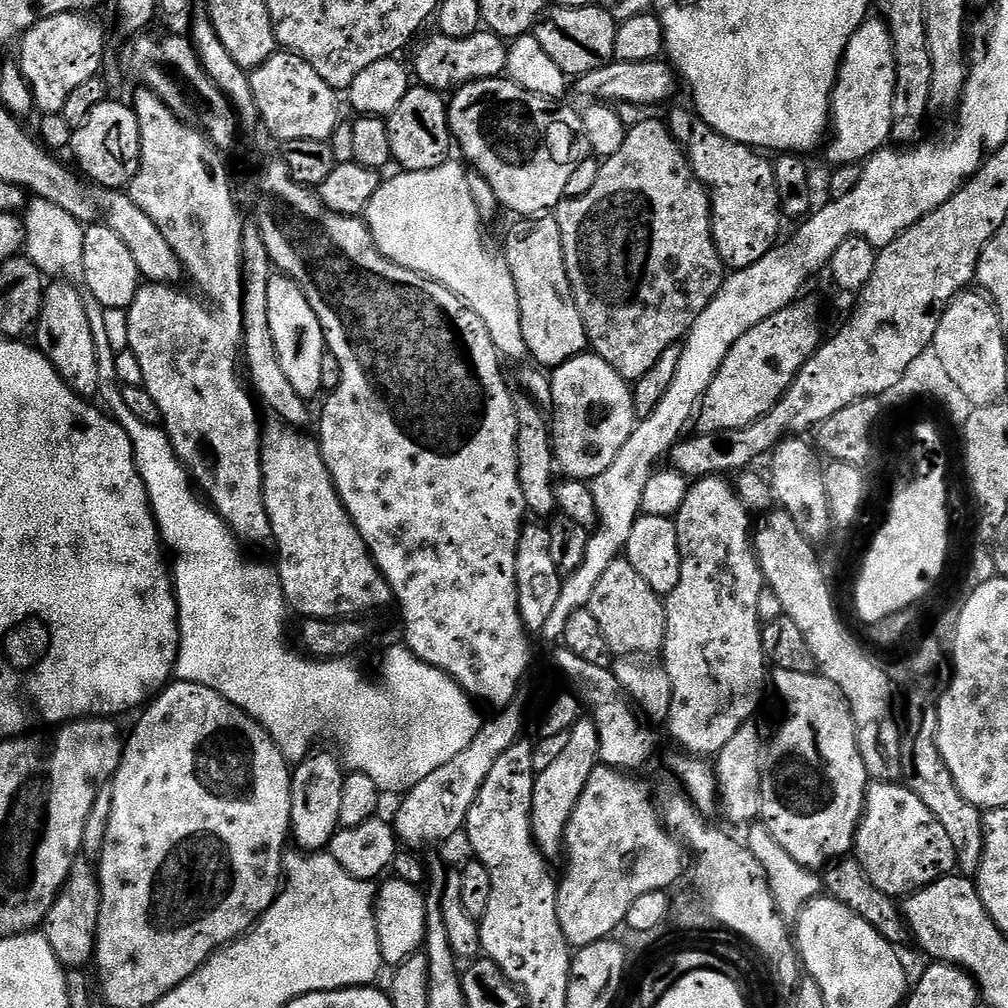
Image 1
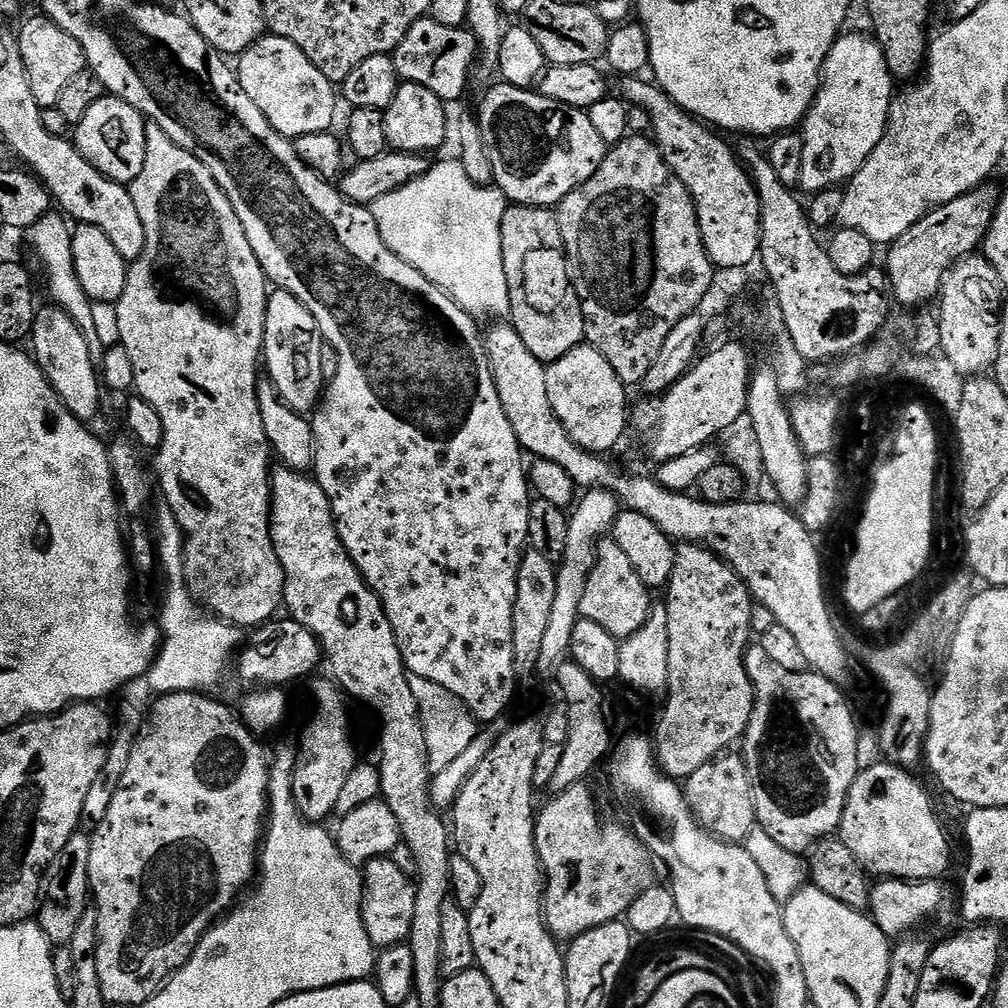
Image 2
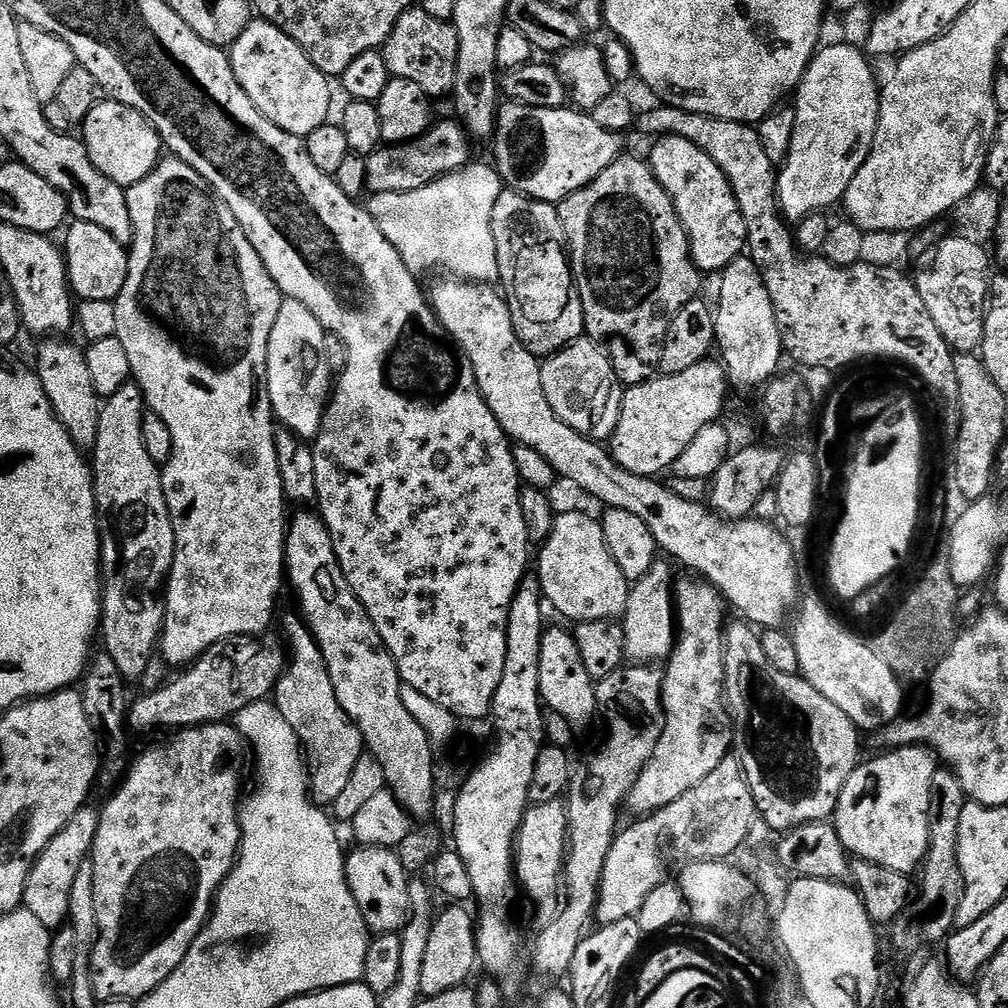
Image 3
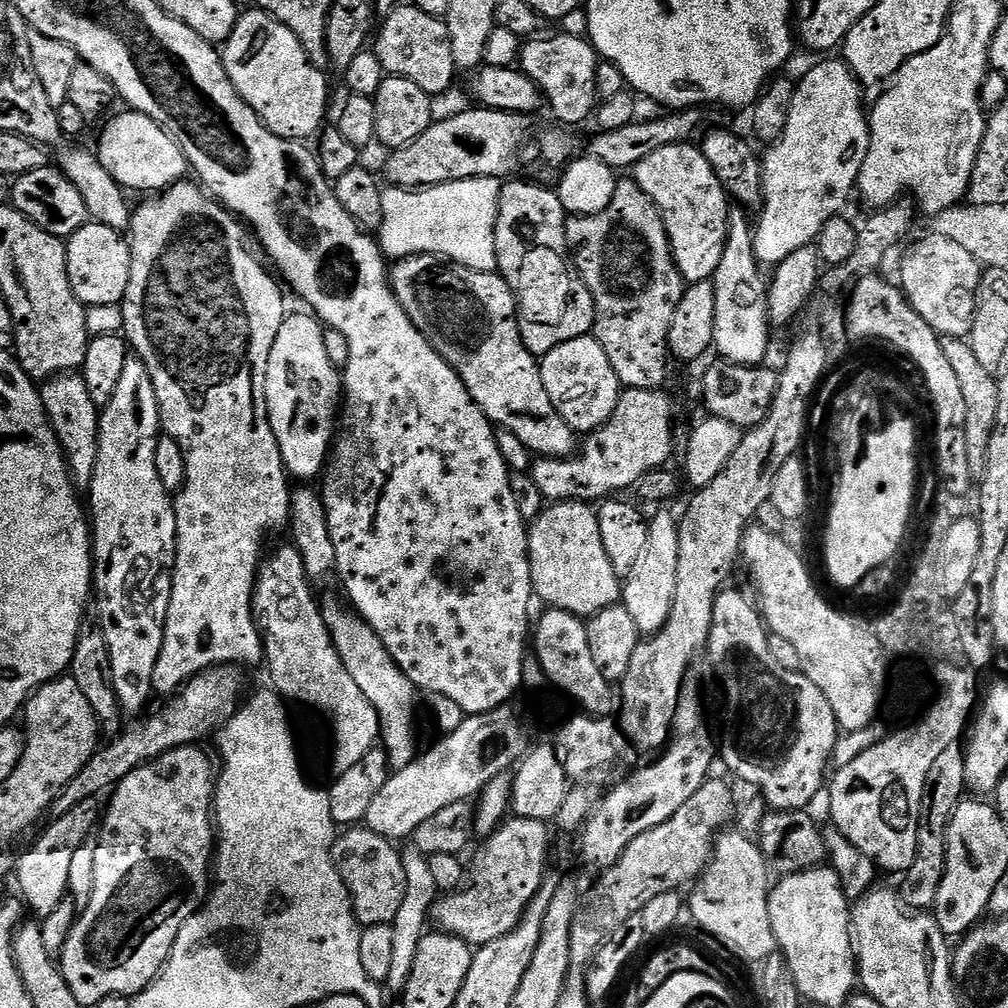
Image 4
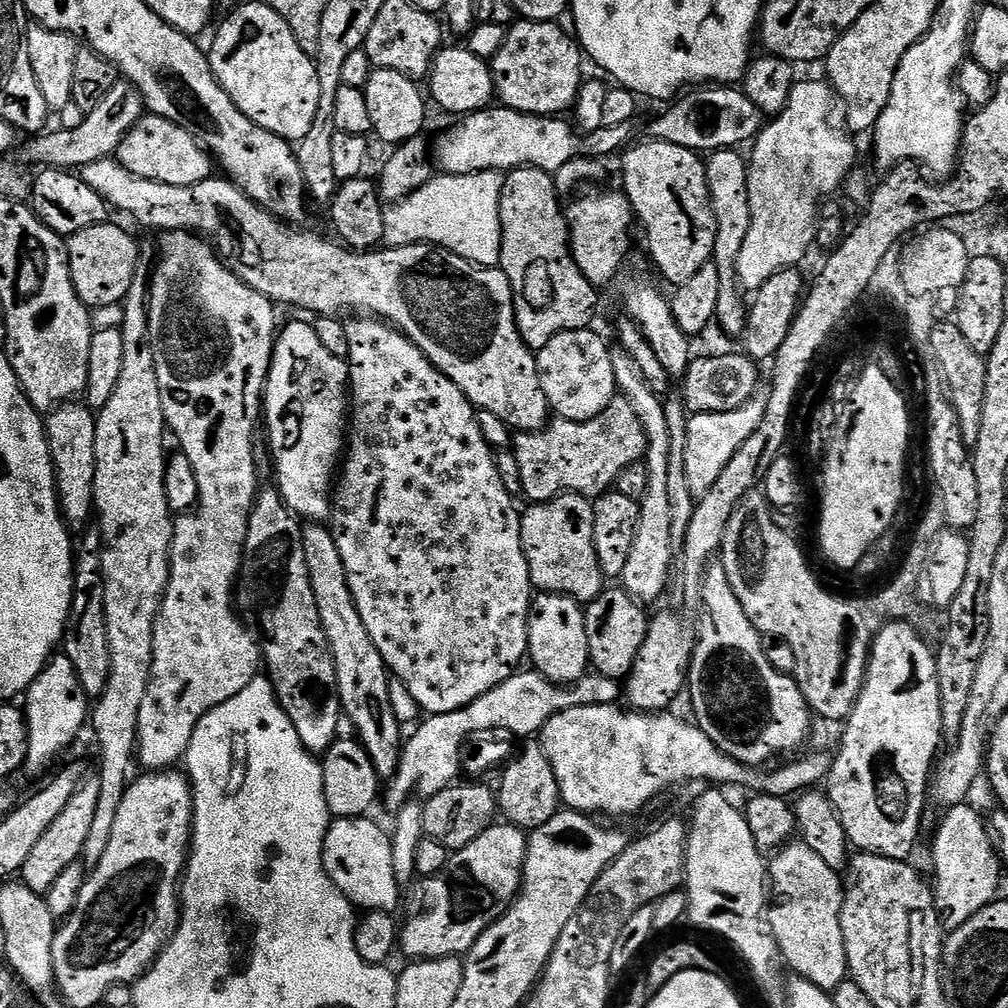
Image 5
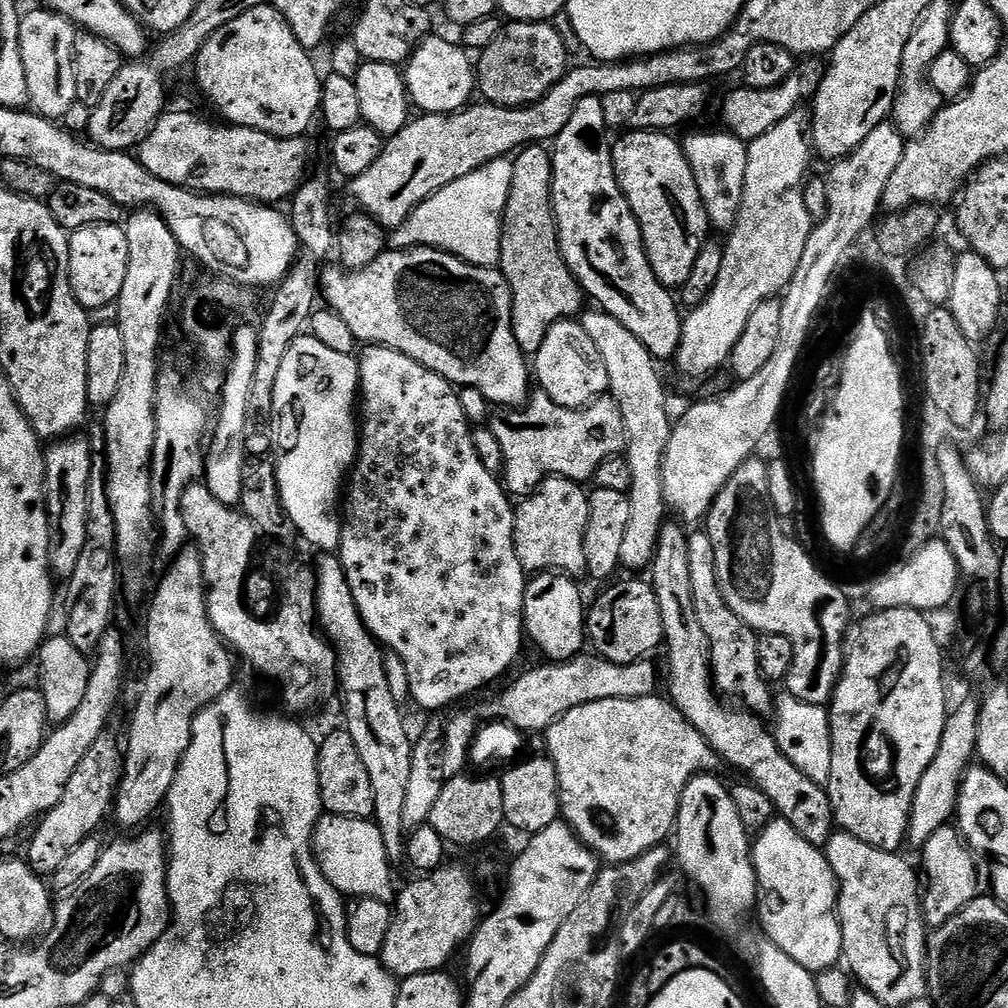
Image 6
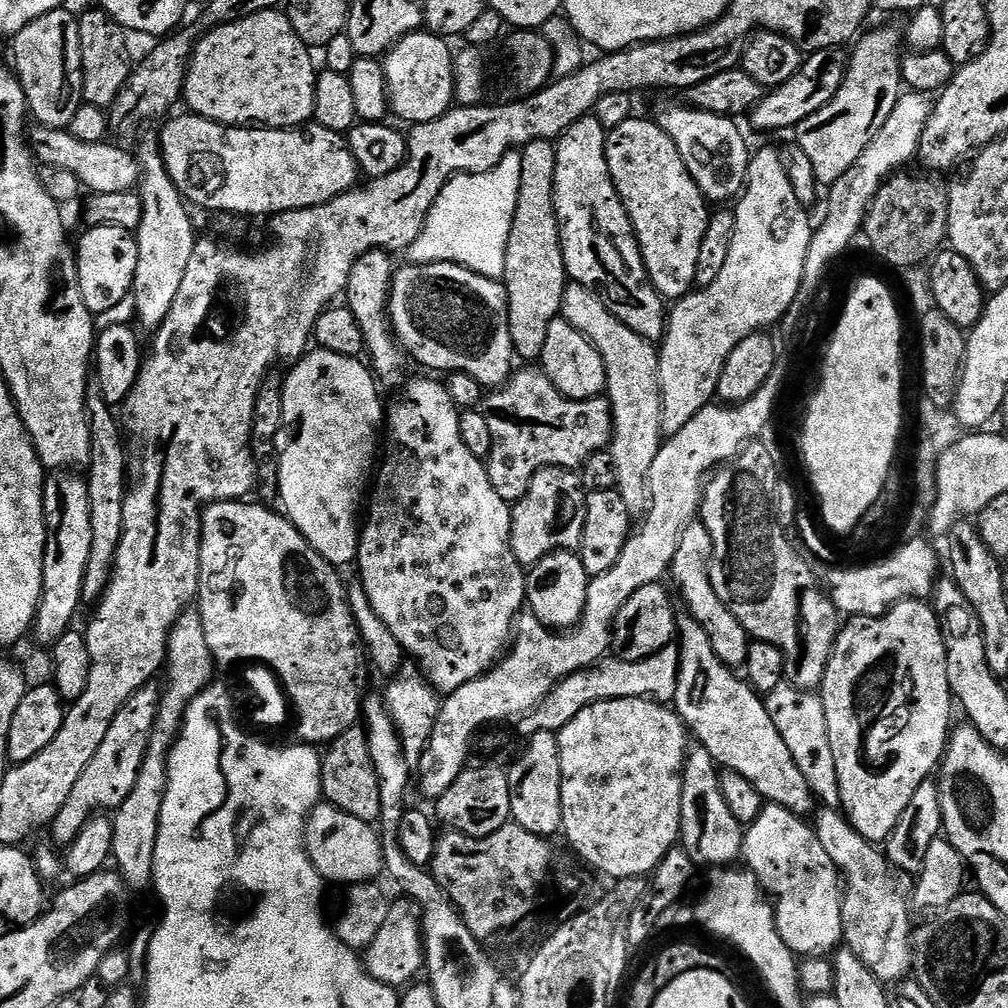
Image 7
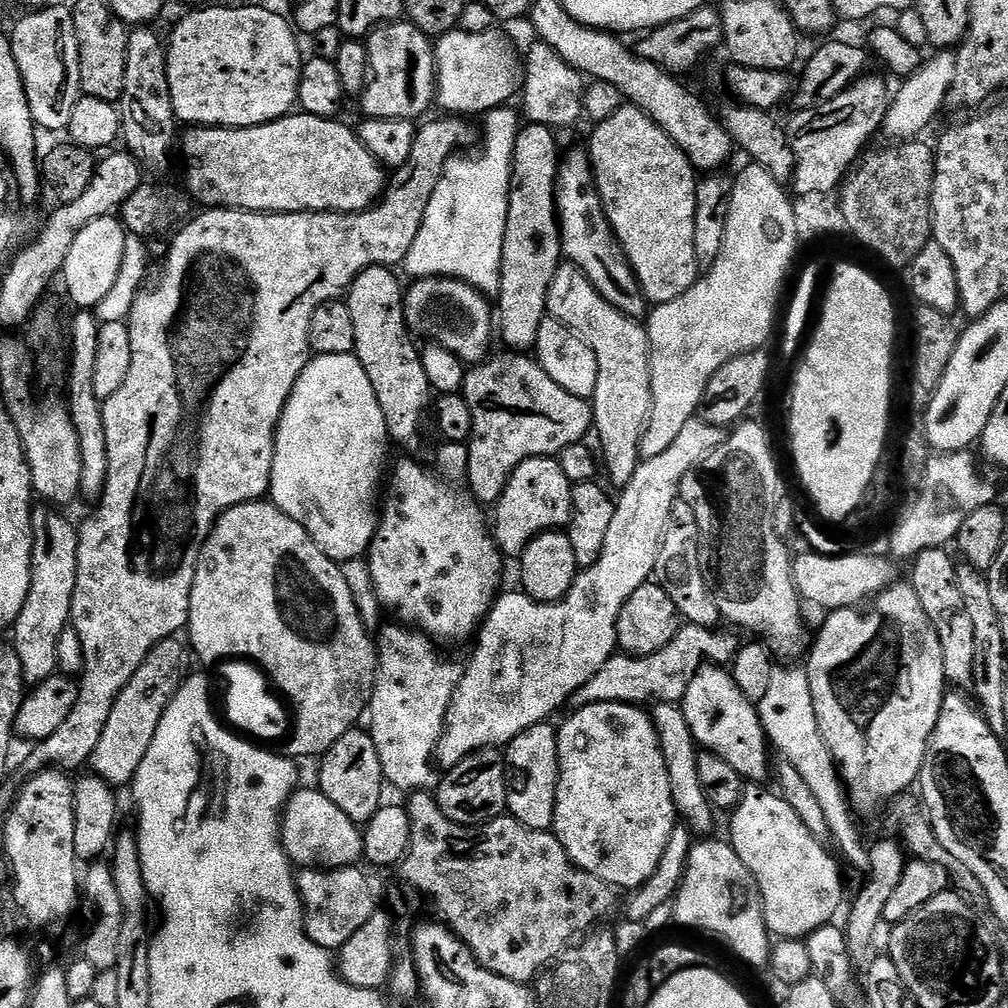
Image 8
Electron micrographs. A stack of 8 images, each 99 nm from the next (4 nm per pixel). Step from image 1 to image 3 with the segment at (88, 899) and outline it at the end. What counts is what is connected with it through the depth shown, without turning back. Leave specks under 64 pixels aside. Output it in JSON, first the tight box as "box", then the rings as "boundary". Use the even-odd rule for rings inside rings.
{"box":[23,806,100,930],"boundary":[[[92,806],[79,808],[70,822],[66,822],[62,830],[50,838],[46,850],[42,850],[26,878],[23,907],[28,908],[30,914],[34,914],[34,918],[38,918],[38,922],[49,930],[63,928],[69,923],[70,889],[82,862],[89,859],[99,825],[100,812],[97,809],[92,809]]]}

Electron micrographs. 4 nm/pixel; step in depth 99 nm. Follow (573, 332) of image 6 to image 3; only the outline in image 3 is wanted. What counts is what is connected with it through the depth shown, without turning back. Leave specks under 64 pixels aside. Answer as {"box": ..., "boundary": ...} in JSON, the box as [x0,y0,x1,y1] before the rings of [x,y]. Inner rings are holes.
{"box":[540,338,625,442],"boundary":[[[587,338],[577,340],[555,356],[547,357],[541,363],[540,377],[546,402],[550,402],[554,414],[562,422],[566,422],[566,426],[597,442],[612,437],[618,426],[625,385],[621,384],[612,359],[600,345],[593,344]]]}

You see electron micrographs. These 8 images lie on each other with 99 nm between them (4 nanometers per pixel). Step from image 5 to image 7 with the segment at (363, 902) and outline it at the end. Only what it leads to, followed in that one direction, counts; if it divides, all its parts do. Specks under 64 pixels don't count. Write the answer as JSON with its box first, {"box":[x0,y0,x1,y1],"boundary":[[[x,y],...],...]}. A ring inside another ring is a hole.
{"box":[302,802,384,886],"boundary":[[[327,802],[317,803],[308,812],[302,831],[304,851],[321,881],[355,886],[375,881],[376,875],[384,872],[382,836],[372,828],[369,821],[354,818]]]}

